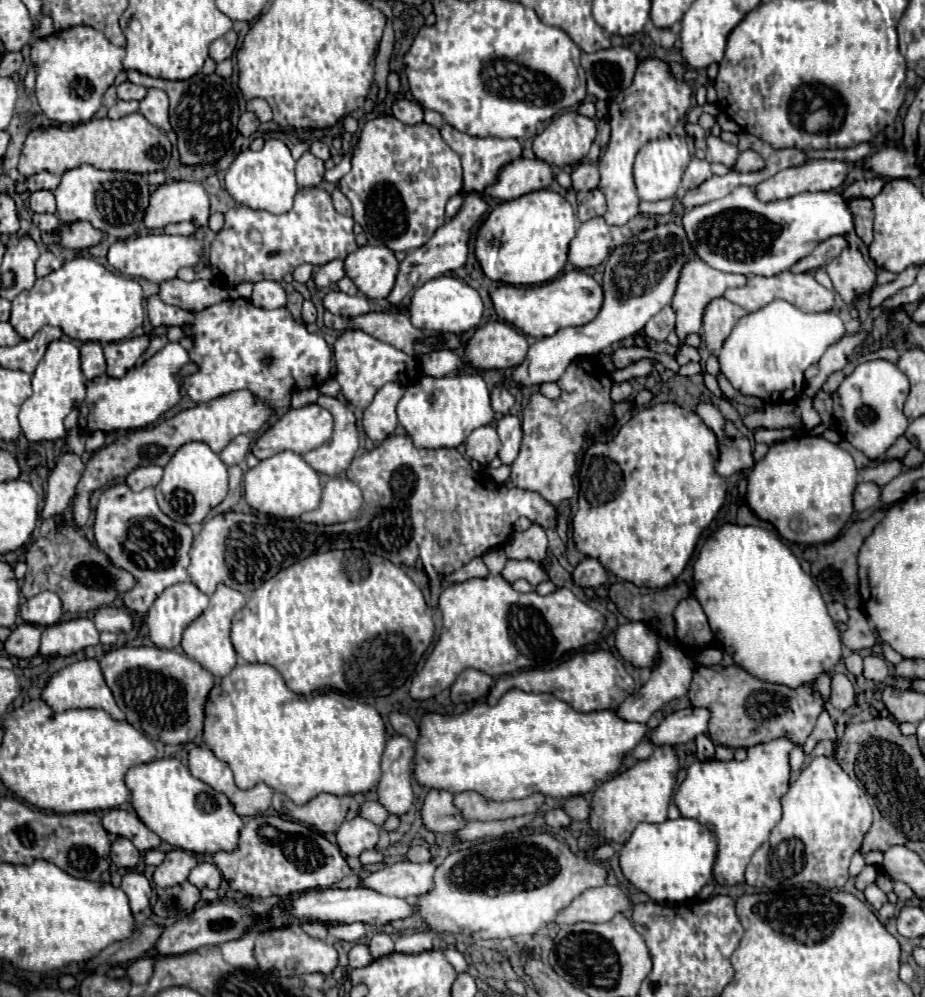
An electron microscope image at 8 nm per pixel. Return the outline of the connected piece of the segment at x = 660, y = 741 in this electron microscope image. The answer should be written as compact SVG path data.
M686 707L668 715L656 729L650 731L648 739L656 747L688 743L696 739L696 735L708 731L708 719L710 719L710 711L698 707Z

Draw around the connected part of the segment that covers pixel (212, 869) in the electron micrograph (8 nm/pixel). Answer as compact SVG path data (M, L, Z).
M198 863L192 871L190 871L190 877L188 877L188 881L192 883L192 885L196 885L198 889L204 889L204 887L208 887L208 889L218 889L220 887L220 883L222 883L222 875L220 875L220 871L218 871L218 867L214 865L214 863Z

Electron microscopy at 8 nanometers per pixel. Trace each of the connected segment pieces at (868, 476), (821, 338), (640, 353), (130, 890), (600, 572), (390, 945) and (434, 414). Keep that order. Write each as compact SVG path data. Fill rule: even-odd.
M892 459L892 461L882 461L880 465L876 467L864 467L860 469L860 477L862 481L870 481L870 483L876 483L878 487L884 487L886 483L890 483L896 475L902 473L902 461L900 459Z
M778 299L736 323L718 353L720 371L742 395L752 395L766 403L788 403L802 393L804 371L816 365L826 349L840 341L844 333L844 323L836 313L806 313Z
M620 347L612 353L612 363L616 369L624 369L644 357L652 357L652 353L648 349L640 349L640 347Z
M128 871L122 877L122 891L128 895L130 899L130 909L132 913L140 913L150 905L150 897L152 897L152 887L150 881L136 871Z
M584 557L578 565L576 565L576 569L572 571L572 583L576 585L576 587L600 587L602 583L606 583L606 579L608 579L608 573L604 571L604 567L596 561L596 559L592 559L592 557Z
M376 933L376 935L368 941L368 949L370 949L370 955L372 955L374 959L378 959L378 957L384 957L384 955L388 955L388 953L394 951L394 941L392 941L392 937L386 935L386 933Z
M464 371L440 379L422 377L418 383L406 387L406 393L396 407L396 415L412 443L424 449L458 447L476 427L488 425L494 419L490 393L482 375L476 371Z

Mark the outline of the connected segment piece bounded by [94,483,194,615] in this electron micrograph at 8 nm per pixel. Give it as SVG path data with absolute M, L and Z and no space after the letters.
M126 483L108 487L98 499L94 535L96 535L96 545L112 559L112 563L124 567L138 579L136 587L128 591L128 595L124 595L124 605L132 613L146 615L154 599L166 587L190 581L188 551L194 537L192 529L184 523L168 519L160 511L154 497L154 489L144 489L136 493Z

